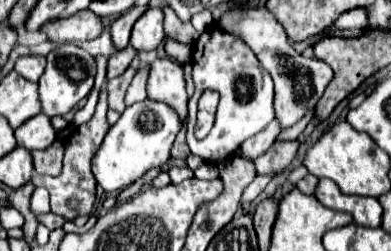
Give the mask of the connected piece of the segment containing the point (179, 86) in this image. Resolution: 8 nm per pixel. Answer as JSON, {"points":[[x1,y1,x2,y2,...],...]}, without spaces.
{"points":[[154,59,148,73,148,85,146,85,148,97,154,101,164,101,170,107,174,107,180,115,180,119,186,117,186,83,182,67,176,65,172,59]]}

